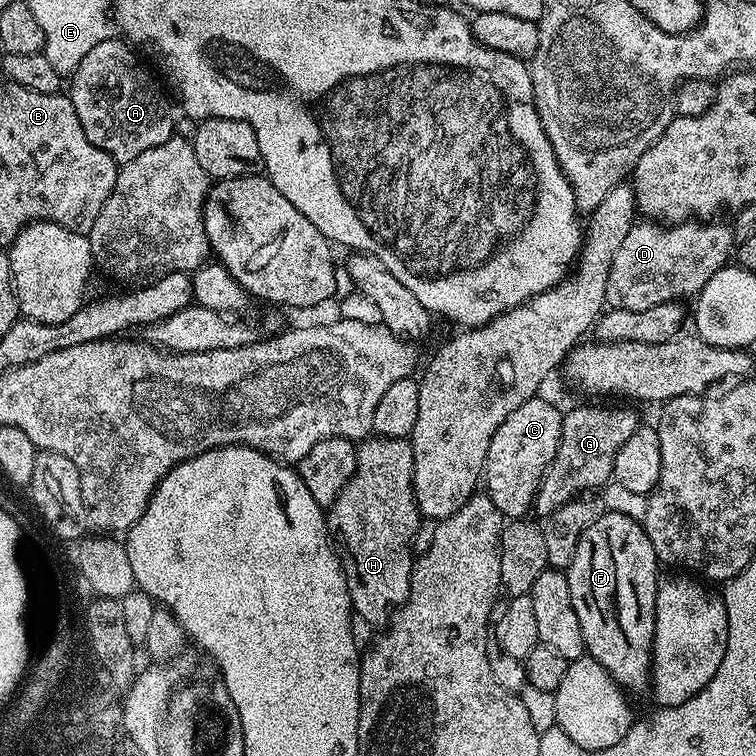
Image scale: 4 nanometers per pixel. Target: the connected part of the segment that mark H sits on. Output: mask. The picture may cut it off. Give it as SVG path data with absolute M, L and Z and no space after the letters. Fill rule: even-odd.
M369 435L356 444L356 469L338 494L338 498L327 509L328 534L340 557L340 565L348 583L348 593L352 599L352 610L368 624L387 625L391 615L404 603L410 590L414 555L412 539L422 519L416 496L412 492L414 482L414 450L407 439L386 438Z

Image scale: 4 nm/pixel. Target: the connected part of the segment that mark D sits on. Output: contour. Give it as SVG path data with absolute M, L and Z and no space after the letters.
M659 222L633 224L622 246L618 246L614 262L610 262L610 274L606 278L607 307L650 310L650 306L662 306L671 300L683 301L683 296L699 296L706 282L729 263L728 255L734 252L731 227L727 223L712 223L716 222L685 222L671 226Z

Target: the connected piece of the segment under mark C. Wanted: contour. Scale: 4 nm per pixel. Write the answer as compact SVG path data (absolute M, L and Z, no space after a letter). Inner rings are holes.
M533 398L522 402L522 406L518 406L518 410L511 412L506 422L498 426L494 438L490 438L490 450L486 454L482 480L485 485L488 483L486 494L492 499L500 515L508 520L527 517L533 511L540 479L543 478L560 445L561 409L556 409L548 400L540 399Z

